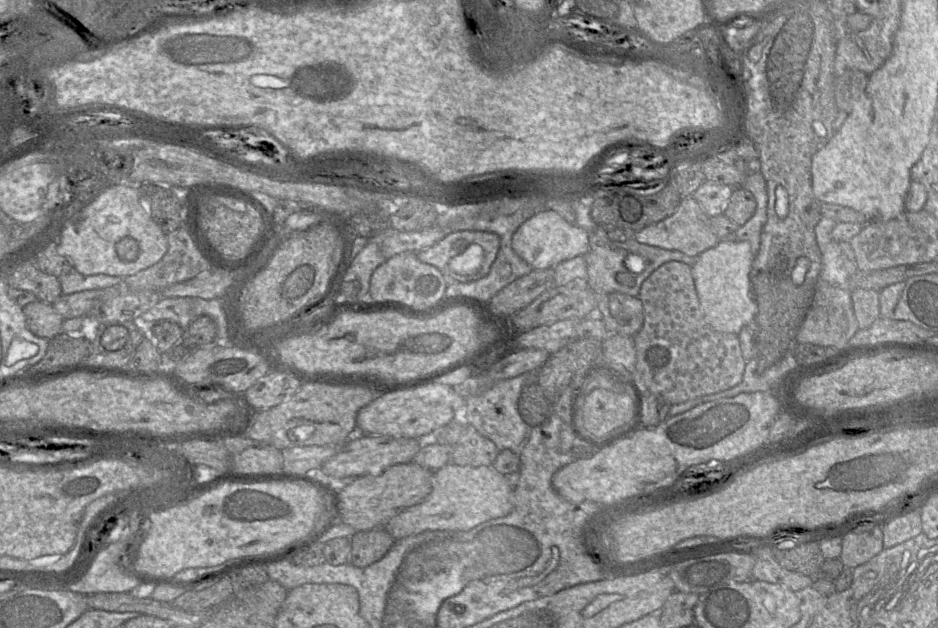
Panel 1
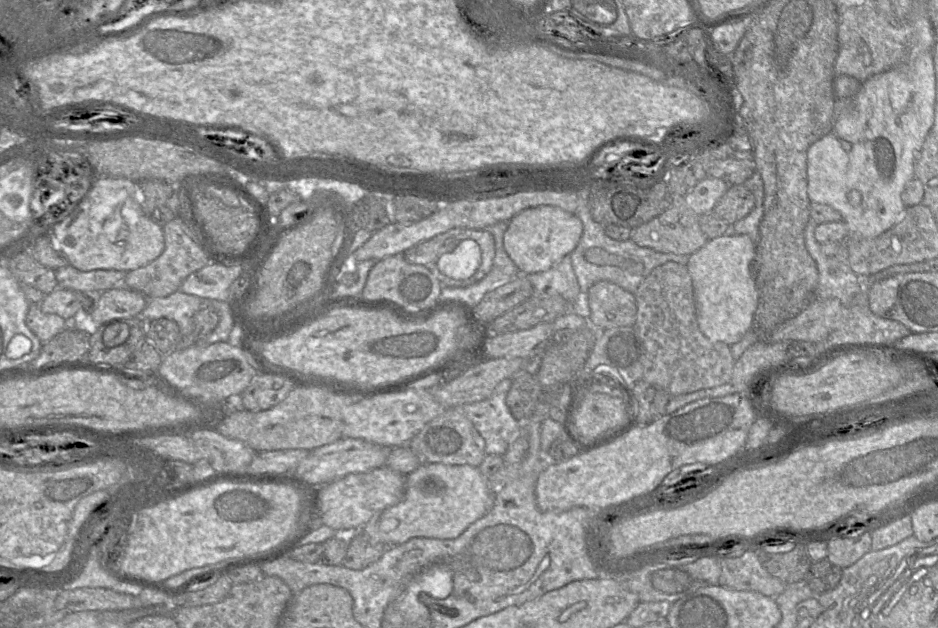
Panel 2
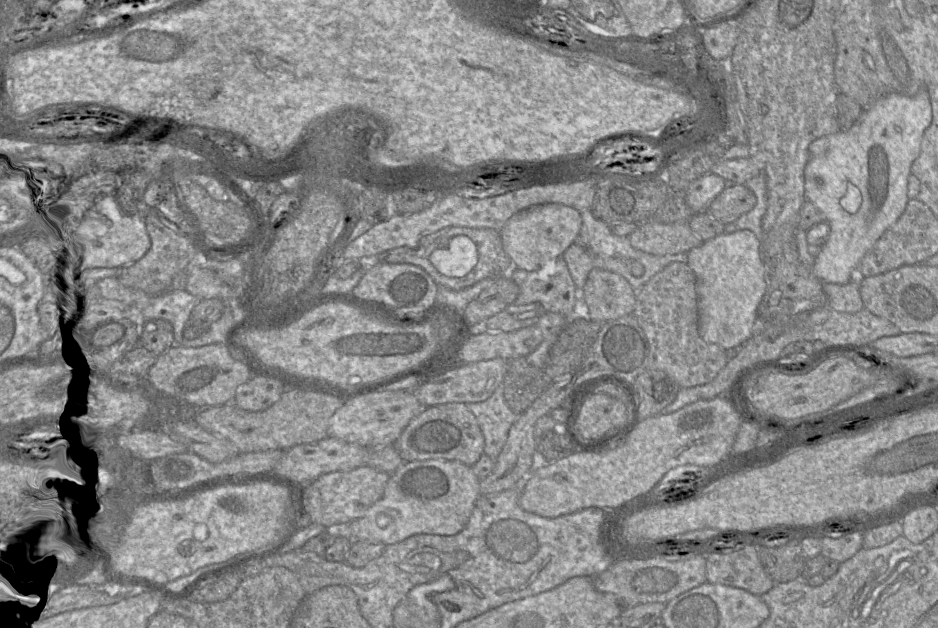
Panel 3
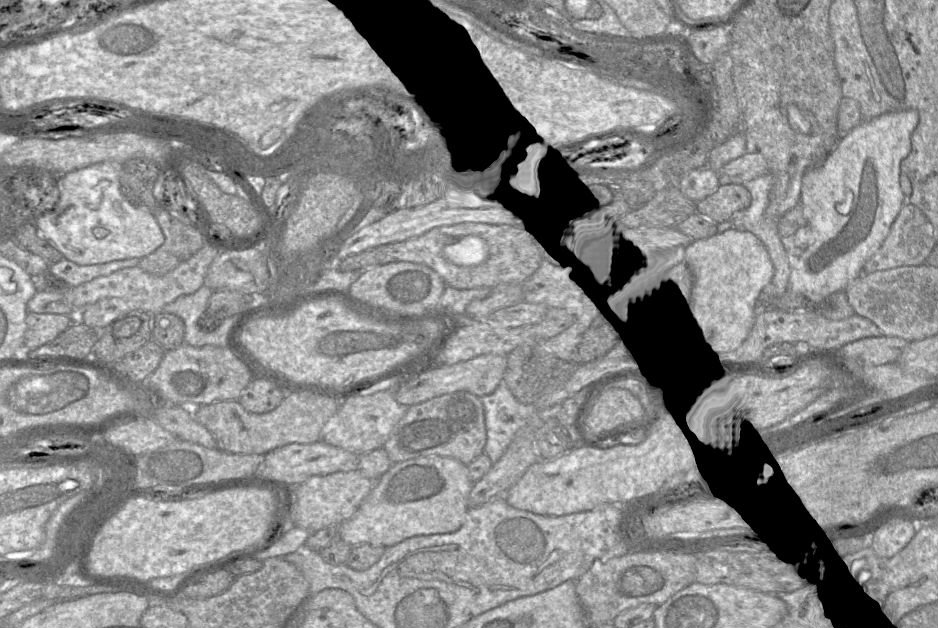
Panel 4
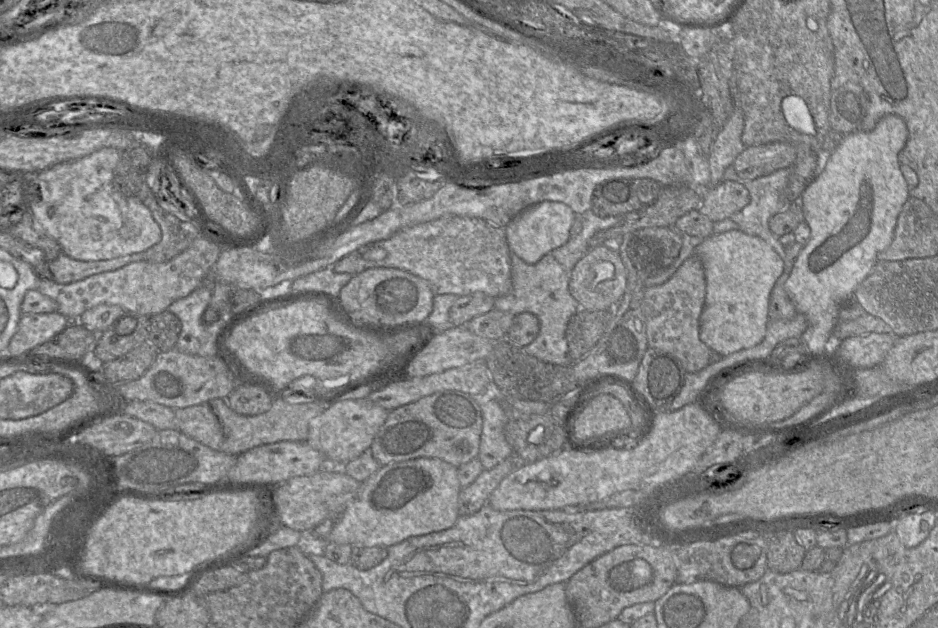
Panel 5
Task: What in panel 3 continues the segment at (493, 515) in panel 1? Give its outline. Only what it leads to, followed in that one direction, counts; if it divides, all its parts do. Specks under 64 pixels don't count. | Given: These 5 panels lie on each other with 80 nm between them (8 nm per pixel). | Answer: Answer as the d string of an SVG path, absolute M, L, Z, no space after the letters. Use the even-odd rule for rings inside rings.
M440 459L404 462L390 474L382 497L362 517L343 526L343 534L353 541L385 545L416 534L455 535L467 524L480 495L480 480L462 462Z

